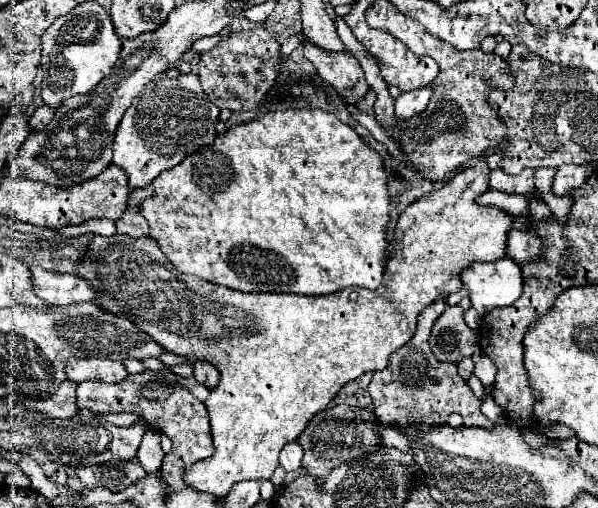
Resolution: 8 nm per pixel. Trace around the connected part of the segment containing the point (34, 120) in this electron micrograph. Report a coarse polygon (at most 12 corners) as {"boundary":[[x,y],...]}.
{"boundary":[[38,107],[30,117],[32,129],[42,129],[52,119],[52,109]]}

